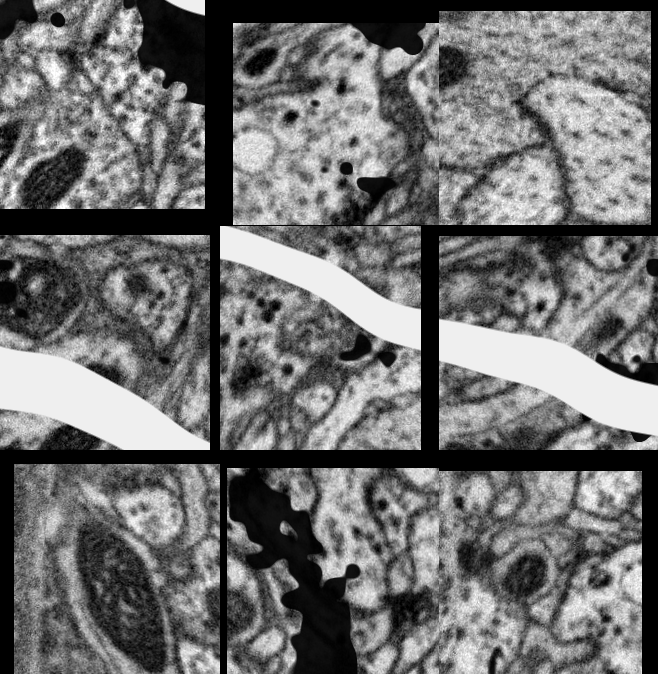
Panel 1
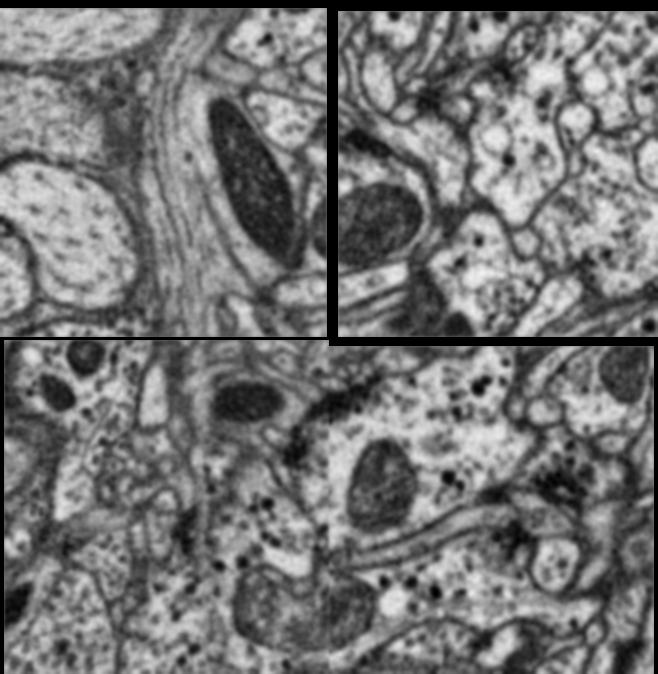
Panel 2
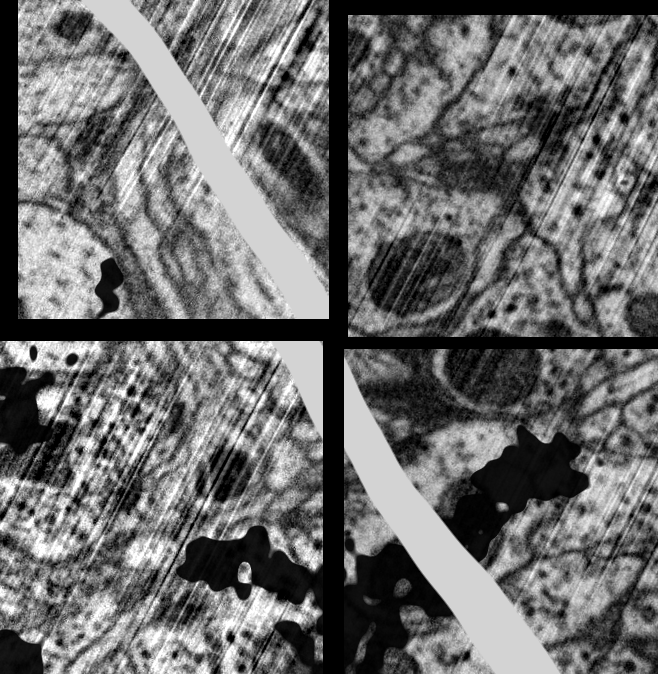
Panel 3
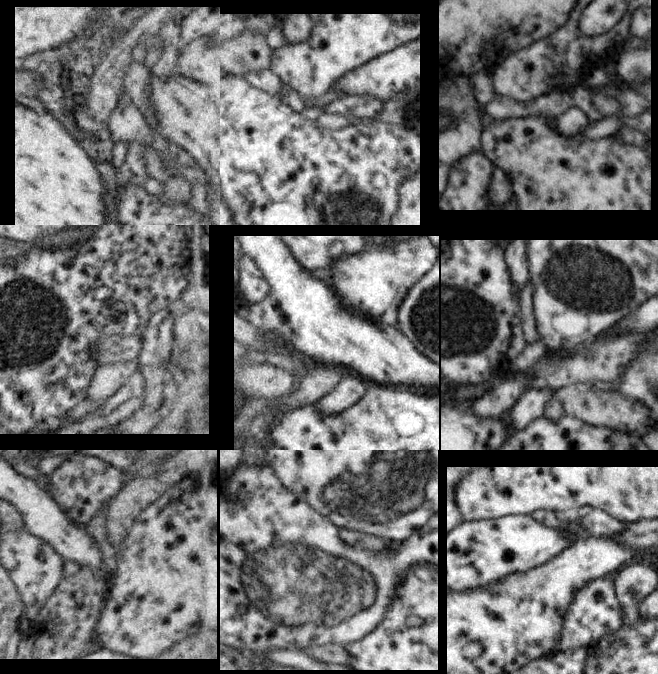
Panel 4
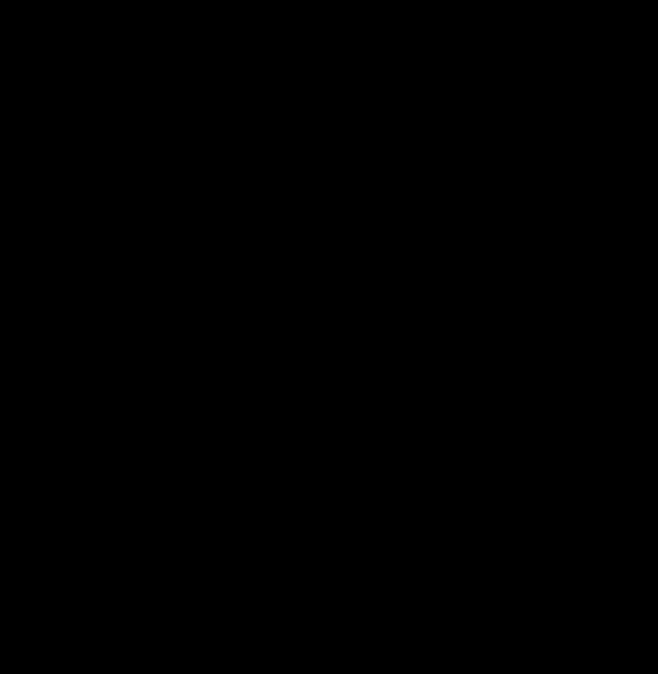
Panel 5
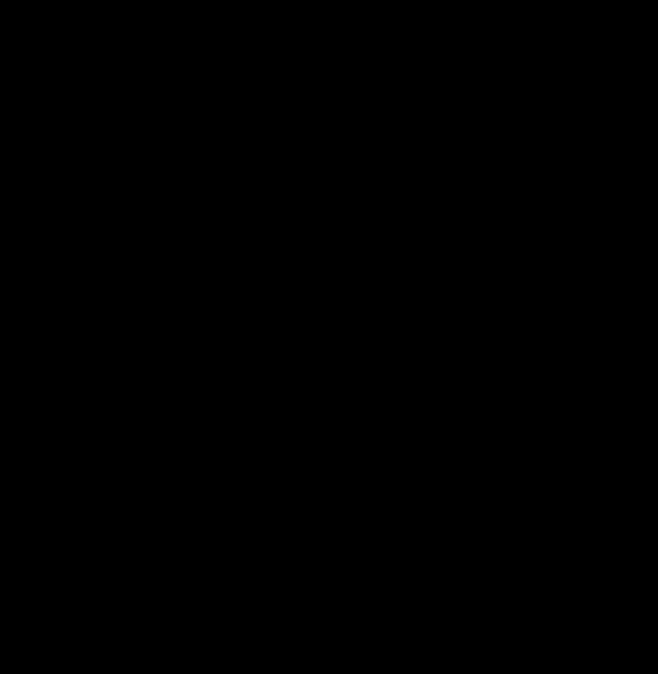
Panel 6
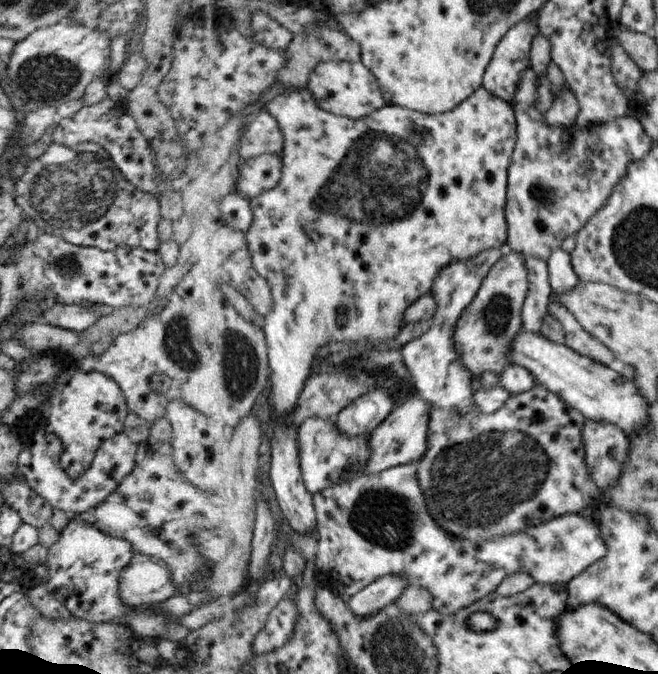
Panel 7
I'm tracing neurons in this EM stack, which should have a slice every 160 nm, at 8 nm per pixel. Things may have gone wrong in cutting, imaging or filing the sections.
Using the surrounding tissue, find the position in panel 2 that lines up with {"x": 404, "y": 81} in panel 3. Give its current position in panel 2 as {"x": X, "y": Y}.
{"x": 364, "y": 31}

